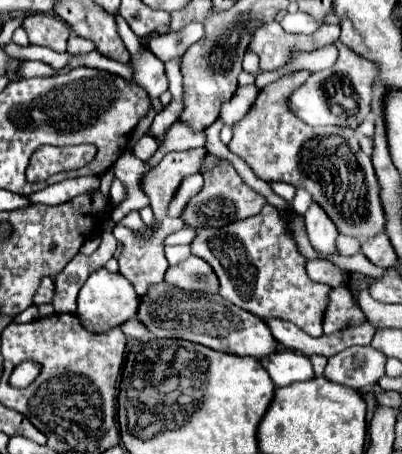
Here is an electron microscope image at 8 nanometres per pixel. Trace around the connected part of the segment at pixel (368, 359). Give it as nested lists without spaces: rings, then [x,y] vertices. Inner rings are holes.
[[[354,346],[330,356],[324,376],[336,384],[360,390],[384,376],[384,362],[386,356],[372,346]]]

